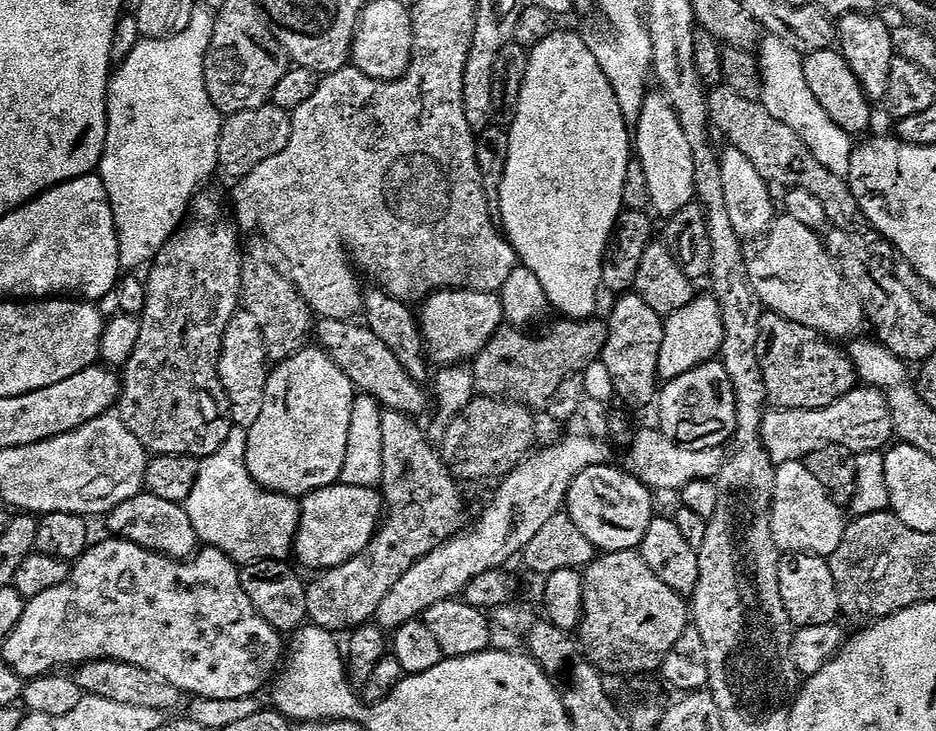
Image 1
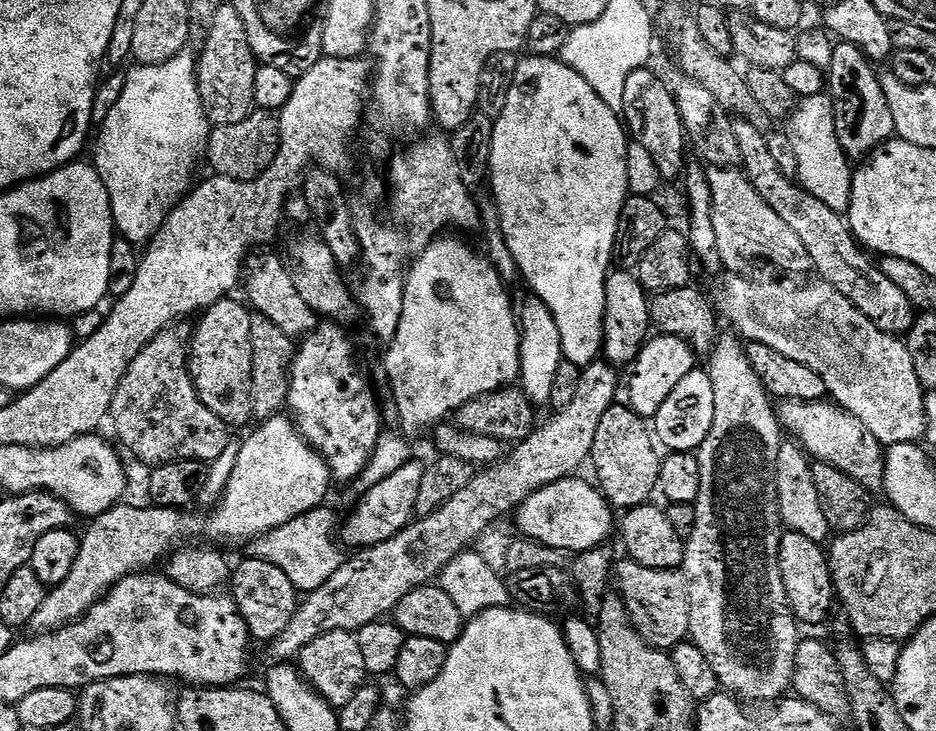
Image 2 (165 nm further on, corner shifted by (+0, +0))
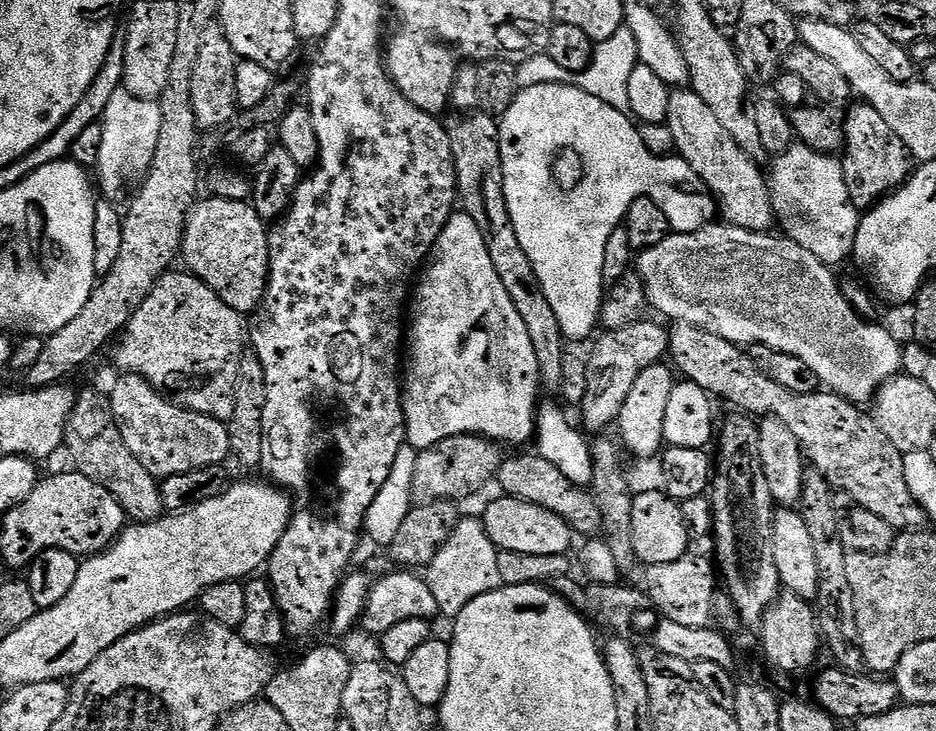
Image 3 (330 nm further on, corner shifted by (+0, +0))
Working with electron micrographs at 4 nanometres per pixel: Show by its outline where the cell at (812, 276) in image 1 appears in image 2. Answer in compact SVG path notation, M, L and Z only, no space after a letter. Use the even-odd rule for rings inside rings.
M709 167L707 173L712 195L714 238L720 251L720 259L725 265L734 263L736 256L741 256L744 260L756 260L761 256L762 259L769 260L770 263L777 264L780 268L785 268L788 271L785 273L788 274L813 271L812 259L810 254L806 254L806 246L802 246L802 238L798 238L798 234L794 234L794 230L790 230L790 226L786 226L786 222L782 222L782 218L778 218L778 214L774 214L774 210L770 210L770 206L766 206L766 202L762 202L758 190L754 190L754 186L744 176L743 171L737 170L735 167Z

